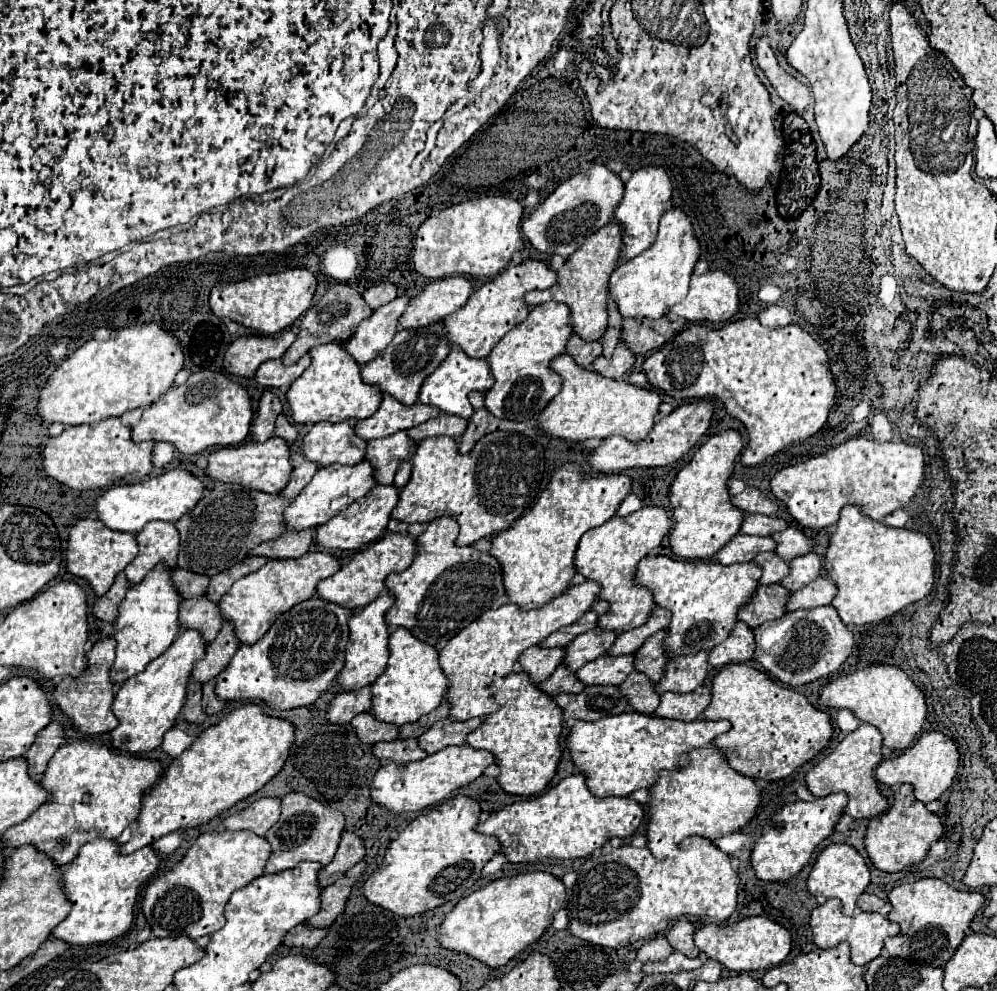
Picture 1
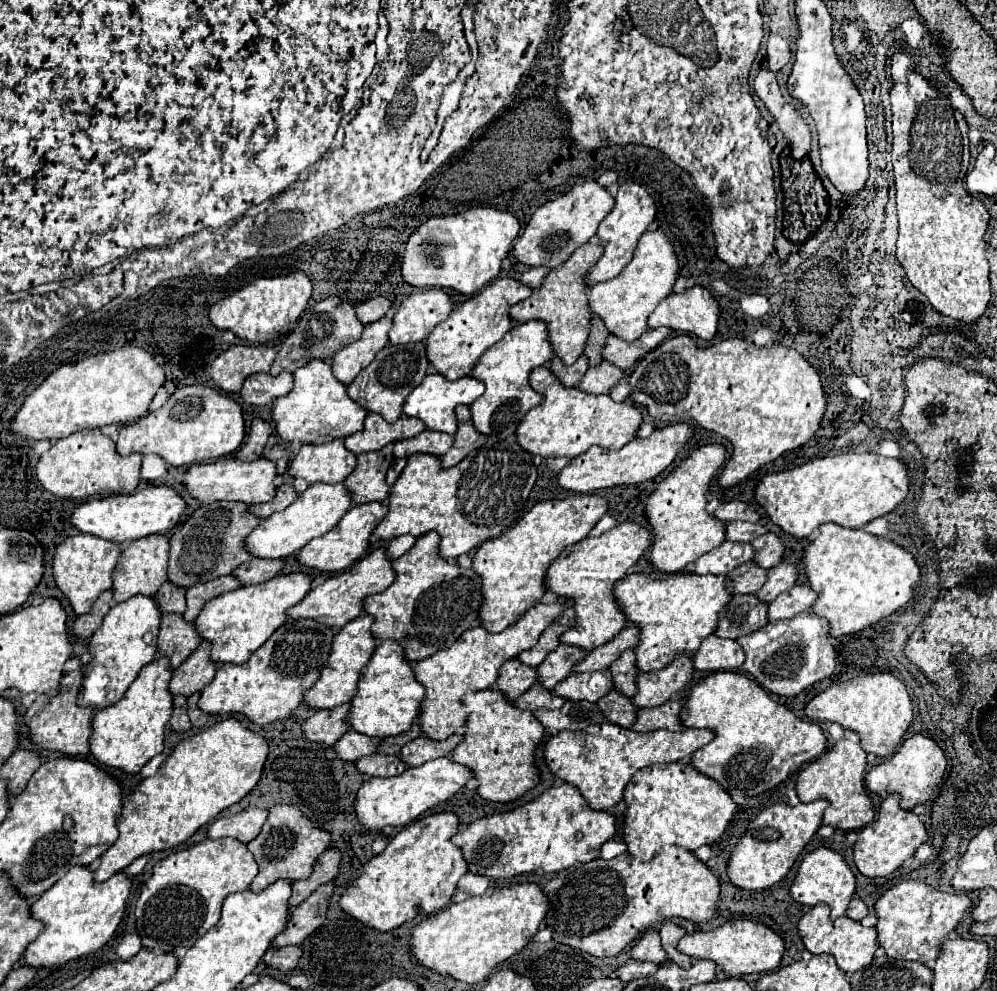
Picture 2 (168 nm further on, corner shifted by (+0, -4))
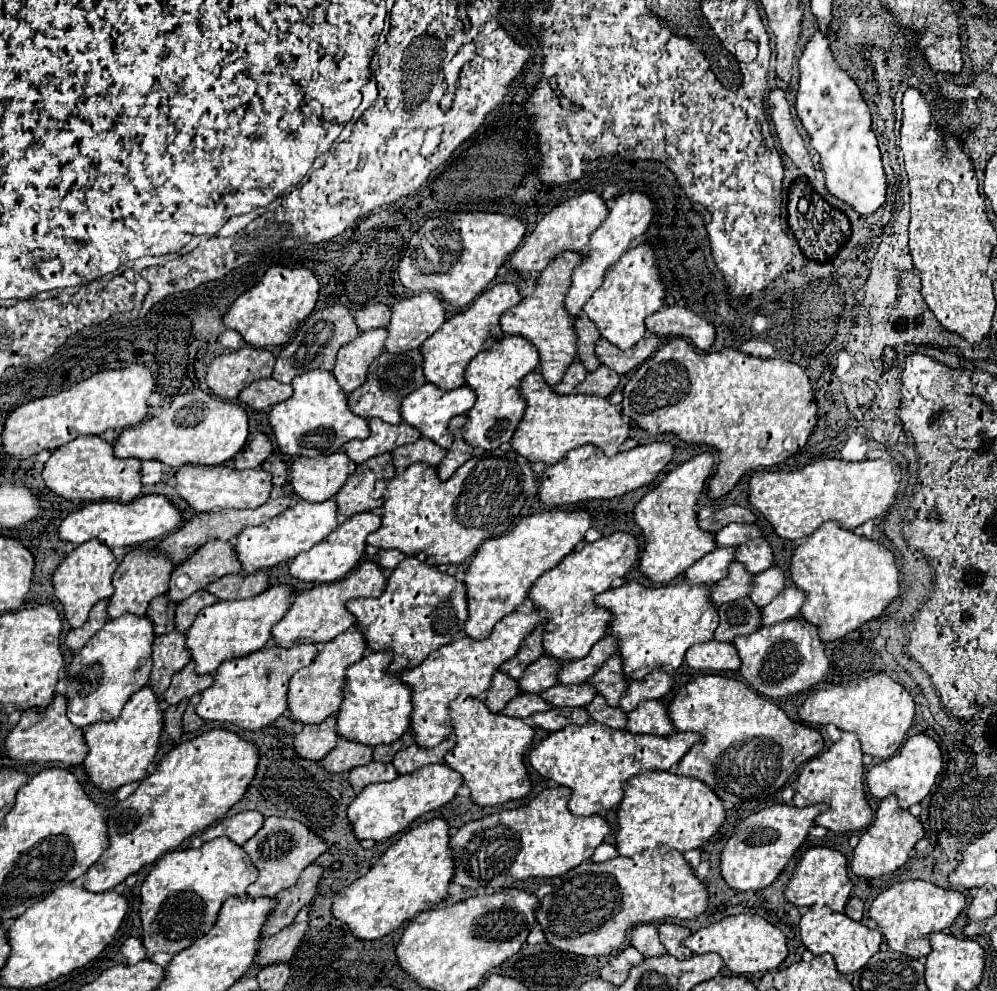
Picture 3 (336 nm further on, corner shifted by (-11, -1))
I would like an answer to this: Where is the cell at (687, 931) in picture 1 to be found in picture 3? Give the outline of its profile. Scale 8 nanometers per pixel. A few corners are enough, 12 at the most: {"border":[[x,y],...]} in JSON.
{"border":[[665,922],[659,940],[671,956],[681,960],[693,952],[681,944],[689,928]]}

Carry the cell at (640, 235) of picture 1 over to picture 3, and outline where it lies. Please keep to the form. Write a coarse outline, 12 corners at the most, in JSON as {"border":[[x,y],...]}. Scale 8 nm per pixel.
{"border":[[627,192],[581,252],[565,296],[577,318],[607,268],[645,234],[653,204]]}

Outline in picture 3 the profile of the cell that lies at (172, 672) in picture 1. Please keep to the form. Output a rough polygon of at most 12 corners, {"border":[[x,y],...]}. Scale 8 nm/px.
{"border":[[149,686],[117,720],[83,728],[89,782],[141,782],[163,712]]}

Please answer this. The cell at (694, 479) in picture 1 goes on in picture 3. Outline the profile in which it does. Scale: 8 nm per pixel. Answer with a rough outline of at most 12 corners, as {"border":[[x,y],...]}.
{"border":[[697,454],[633,510],[639,572],[667,584],[715,550],[695,502],[713,456]]}

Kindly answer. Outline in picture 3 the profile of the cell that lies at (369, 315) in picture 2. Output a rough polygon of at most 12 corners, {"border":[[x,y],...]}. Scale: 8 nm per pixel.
{"border":[[371,304],[355,312],[361,332],[385,328],[391,310],[385,304]]}

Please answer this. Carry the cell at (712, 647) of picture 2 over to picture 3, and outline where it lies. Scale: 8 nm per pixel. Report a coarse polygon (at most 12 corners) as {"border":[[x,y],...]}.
{"border":[[709,640],[685,652],[685,664],[703,672],[737,672],[731,642]]}

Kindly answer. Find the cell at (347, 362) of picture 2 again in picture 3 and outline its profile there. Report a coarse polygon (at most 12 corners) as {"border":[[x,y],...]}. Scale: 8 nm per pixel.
{"border":[[385,328],[361,332],[337,354],[333,376],[351,394],[383,354]]}

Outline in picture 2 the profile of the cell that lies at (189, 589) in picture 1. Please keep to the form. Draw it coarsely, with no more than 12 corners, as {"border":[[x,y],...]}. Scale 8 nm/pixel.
{"border":[[166,581],[154,595],[162,613],[186,611],[186,587]]}

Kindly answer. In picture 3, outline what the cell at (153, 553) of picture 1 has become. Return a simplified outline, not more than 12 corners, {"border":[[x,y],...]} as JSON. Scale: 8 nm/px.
{"border":[[131,550],[113,574],[109,618],[143,616],[169,588],[165,554]]}

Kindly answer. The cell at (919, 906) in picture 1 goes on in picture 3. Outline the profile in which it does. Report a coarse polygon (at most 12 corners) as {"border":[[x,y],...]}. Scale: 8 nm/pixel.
{"border":[[905,880],[871,902],[891,950],[931,952],[949,928],[965,896]]}

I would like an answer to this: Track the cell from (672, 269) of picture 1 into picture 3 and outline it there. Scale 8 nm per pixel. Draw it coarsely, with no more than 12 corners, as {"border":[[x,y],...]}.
{"border":[[627,250],[583,312],[619,350],[665,302],[655,252]]}

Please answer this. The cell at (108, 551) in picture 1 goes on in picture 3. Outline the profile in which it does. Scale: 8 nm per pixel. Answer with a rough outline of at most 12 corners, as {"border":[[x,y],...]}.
{"border":[[77,546],[53,572],[53,596],[71,628],[113,594],[113,552]]}

